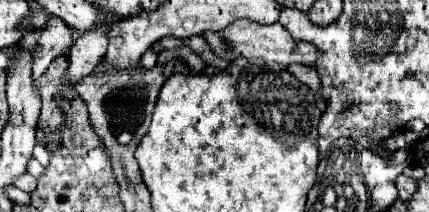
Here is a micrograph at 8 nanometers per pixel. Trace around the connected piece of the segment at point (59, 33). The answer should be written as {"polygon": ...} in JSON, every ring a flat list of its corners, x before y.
{"polygon":[[52,17,52,21,48,23,48,29,44,33,32,31,22,37,22,41,16,45,16,49,20,45,32,49,32,55,34,55,32,69,34,69,36,79,48,69,48,65,54,57,64,55,70,49,72,33,74,33,74,27,60,21,60,17]]}

